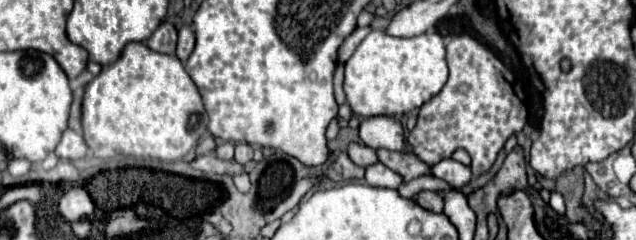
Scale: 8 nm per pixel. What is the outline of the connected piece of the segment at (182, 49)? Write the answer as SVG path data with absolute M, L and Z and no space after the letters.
M184 25L184 27L178 31L178 49L176 49L176 55L178 55L178 59L180 59L182 63L186 63L192 51L194 51L194 31Z

